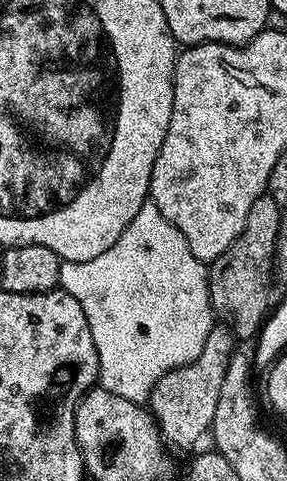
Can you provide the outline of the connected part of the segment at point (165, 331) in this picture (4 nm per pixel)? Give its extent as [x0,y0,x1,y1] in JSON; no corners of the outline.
[58,198,216,405]

